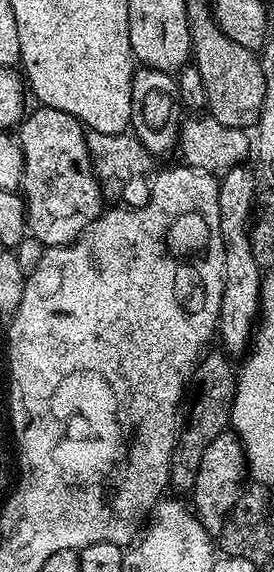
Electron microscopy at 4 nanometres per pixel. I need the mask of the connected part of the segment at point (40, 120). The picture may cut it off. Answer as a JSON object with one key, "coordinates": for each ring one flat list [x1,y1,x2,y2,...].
{"coordinates":[[43,105,35,109,37,111,29,110,25,114,18,127,18,138,24,158,22,184,24,213,28,219,28,231,31,238,44,244,45,248,62,247,66,243,74,243,76,238,102,214,100,182,88,153,84,124,70,117,70,113,62,113,62,109,50,109]]}

